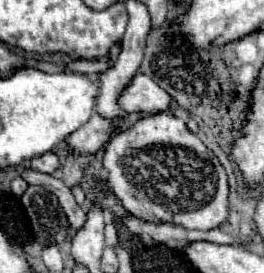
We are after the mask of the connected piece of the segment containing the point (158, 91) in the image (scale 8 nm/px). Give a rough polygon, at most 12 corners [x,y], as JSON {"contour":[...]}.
{"contour":[[138,72],[120,92],[126,114],[156,114],[172,98],[152,78]]}

